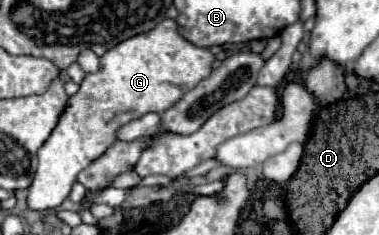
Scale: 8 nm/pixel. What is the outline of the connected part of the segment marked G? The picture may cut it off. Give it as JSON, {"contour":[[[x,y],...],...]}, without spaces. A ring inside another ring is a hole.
{"contour":[[[165,18],[161,24],[157,24],[151,32],[143,32],[139,36],[133,36],[111,50],[107,50],[101,56],[101,68],[95,74],[87,74],[81,82],[81,88],[77,94],[73,94],[67,100],[67,108],[63,110],[63,116],[59,118],[59,124],[55,126],[55,132],[45,140],[45,144],[39,148],[37,158],[39,166],[33,178],[33,186],[29,186],[27,204],[33,210],[49,210],[57,208],[71,192],[71,186],[75,184],[77,174],[87,168],[93,160],[103,156],[103,152],[117,142],[117,130],[123,124],[129,124],[133,118],[139,118],[147,112],[163,112],[171,108],[187,90],[195,88],[203,78],[207,78],[213,70],[215,56],[207,48],[199,48],[185,40],[179,30],[177,22],[171,18]]]}

